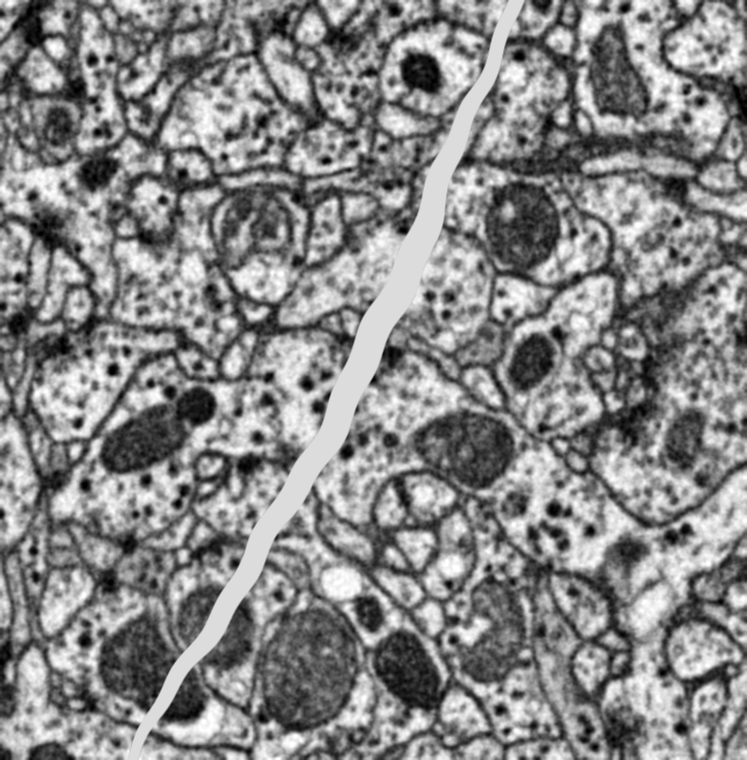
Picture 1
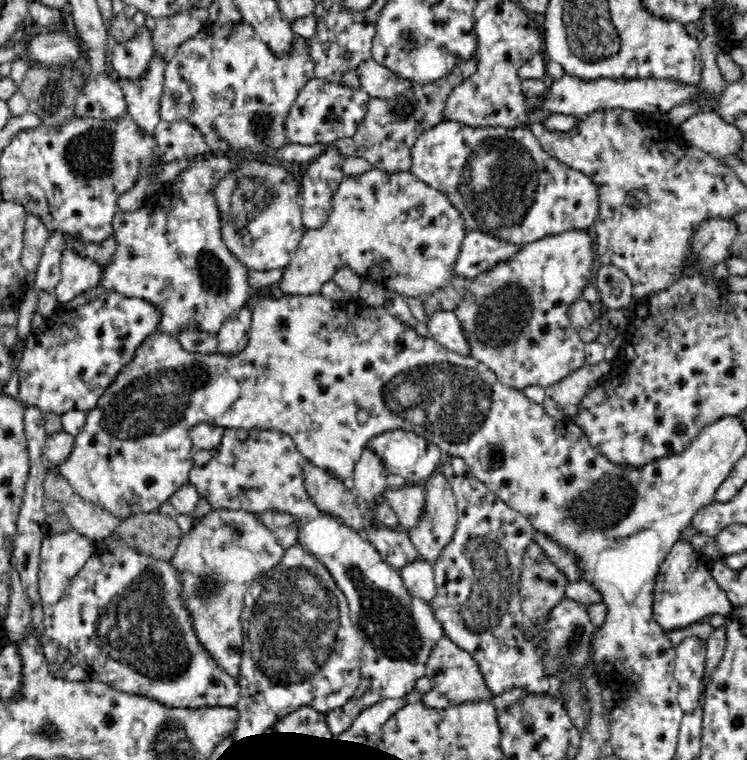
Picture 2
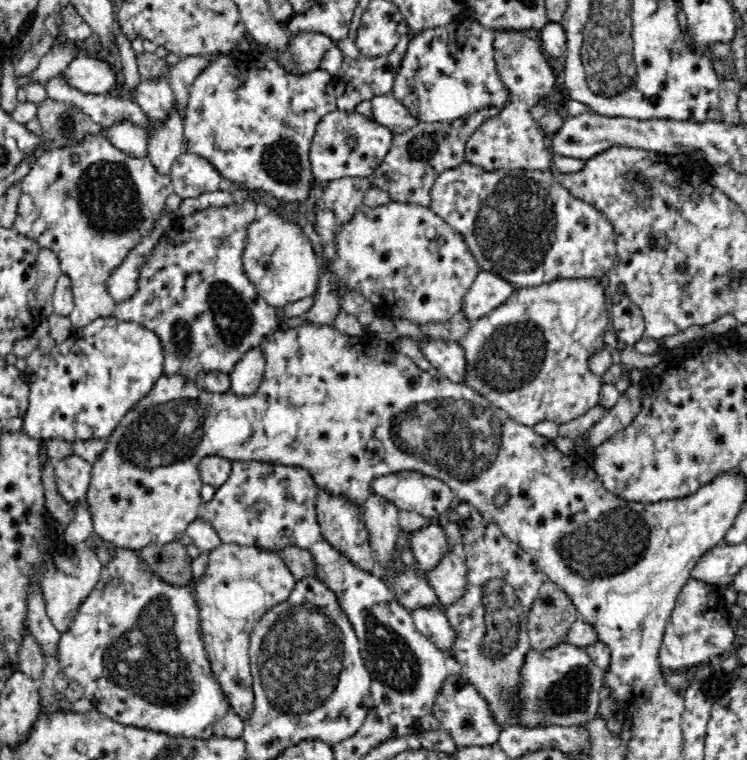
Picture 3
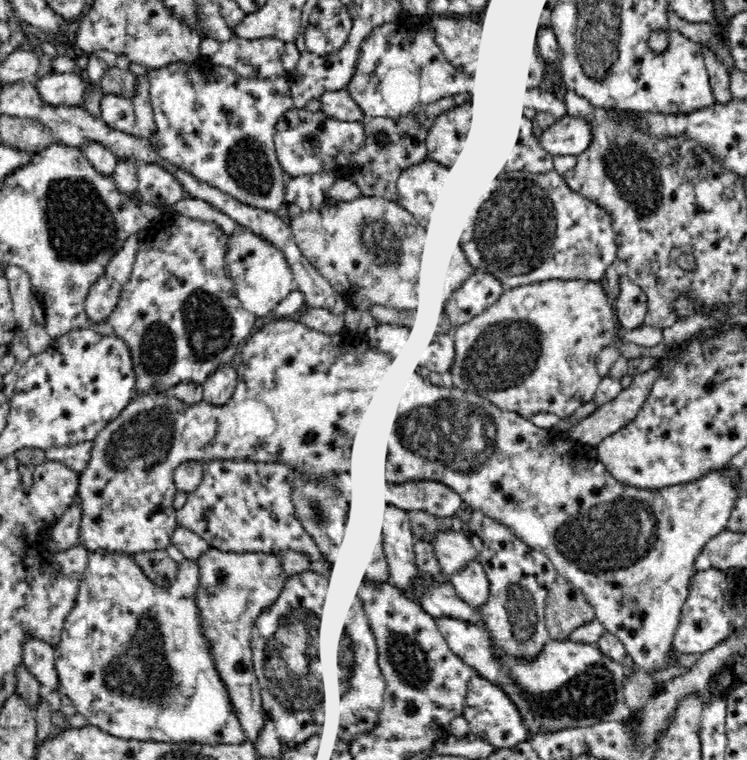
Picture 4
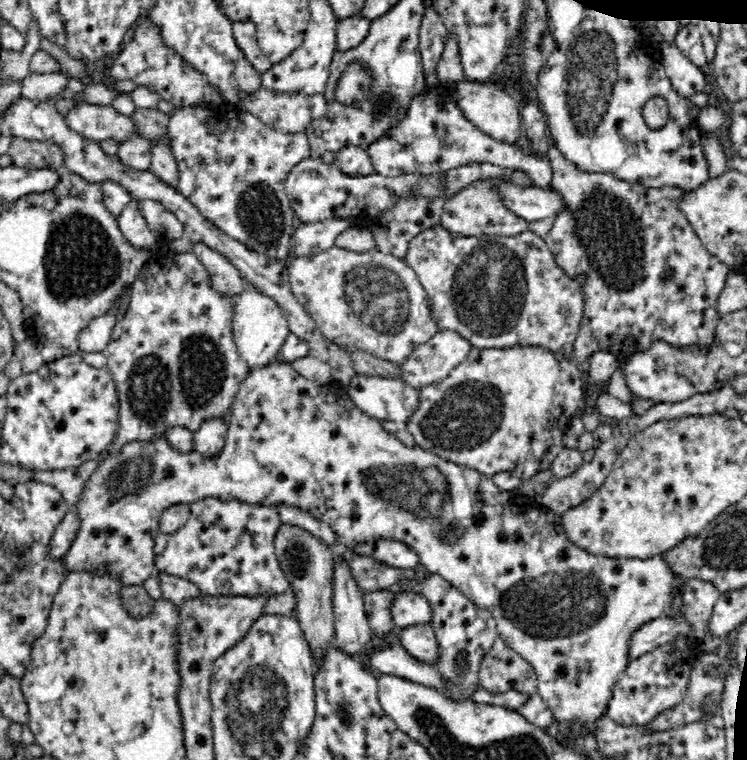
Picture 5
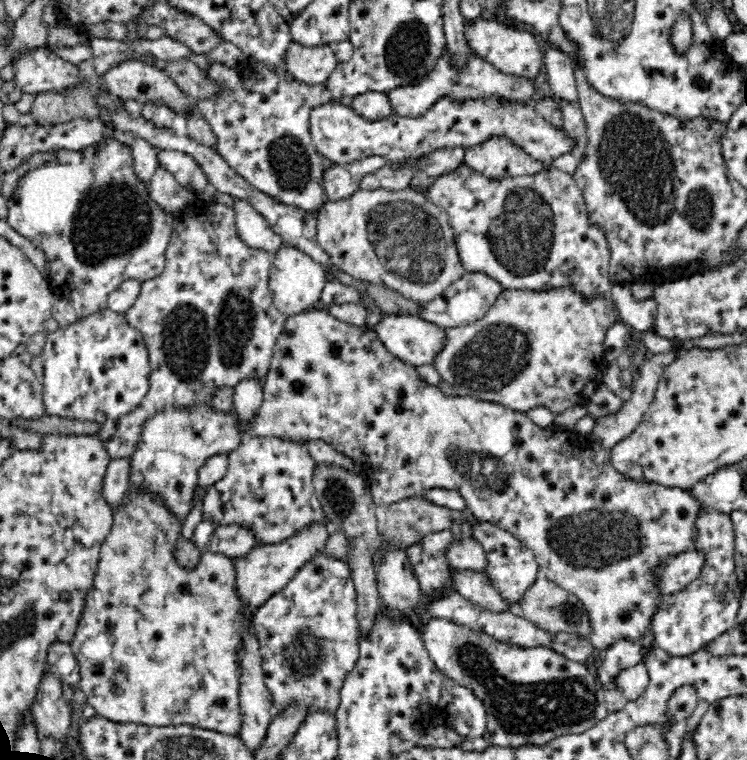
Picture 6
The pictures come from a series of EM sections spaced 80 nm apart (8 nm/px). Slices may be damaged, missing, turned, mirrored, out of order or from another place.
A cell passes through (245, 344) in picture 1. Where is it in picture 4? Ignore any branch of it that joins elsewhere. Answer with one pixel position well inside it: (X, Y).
(217, 390)

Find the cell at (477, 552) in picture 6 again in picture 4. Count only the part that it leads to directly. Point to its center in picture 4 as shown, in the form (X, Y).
(454, 549)

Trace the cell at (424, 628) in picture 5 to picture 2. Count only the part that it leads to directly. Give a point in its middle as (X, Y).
(431, 537)

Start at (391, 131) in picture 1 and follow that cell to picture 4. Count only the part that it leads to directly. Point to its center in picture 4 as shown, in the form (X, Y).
(339, 104)

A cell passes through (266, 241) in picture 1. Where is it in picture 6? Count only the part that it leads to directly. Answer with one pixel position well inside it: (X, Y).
(297, 281)

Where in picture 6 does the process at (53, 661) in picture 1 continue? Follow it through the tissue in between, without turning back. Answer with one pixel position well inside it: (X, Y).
(161, 646)

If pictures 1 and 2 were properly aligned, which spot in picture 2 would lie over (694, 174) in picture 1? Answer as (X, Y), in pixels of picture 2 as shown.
(671, 127)

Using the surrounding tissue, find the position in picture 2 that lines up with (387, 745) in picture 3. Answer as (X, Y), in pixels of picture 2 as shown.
(383, 707)

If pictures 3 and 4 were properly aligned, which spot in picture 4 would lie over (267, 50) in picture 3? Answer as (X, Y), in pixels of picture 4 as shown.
(222, 54)

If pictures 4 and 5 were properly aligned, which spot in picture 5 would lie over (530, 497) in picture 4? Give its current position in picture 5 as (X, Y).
(485, 560)

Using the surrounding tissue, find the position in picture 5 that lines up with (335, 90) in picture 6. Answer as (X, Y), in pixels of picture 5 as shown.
(311, 143)

